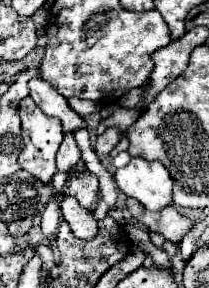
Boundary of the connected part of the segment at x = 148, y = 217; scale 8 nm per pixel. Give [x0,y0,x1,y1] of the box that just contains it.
[125,198,193,242]

